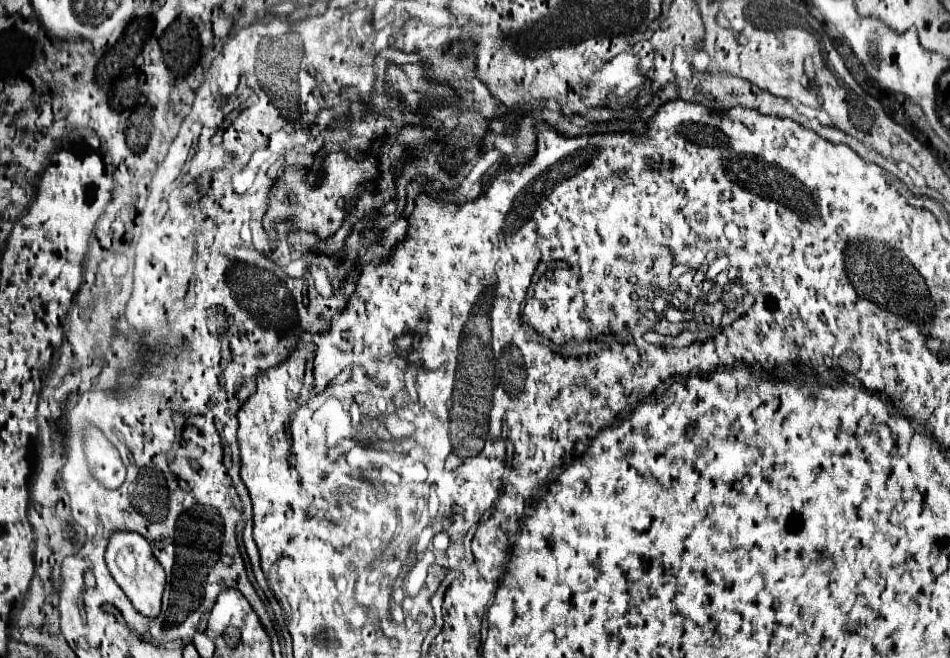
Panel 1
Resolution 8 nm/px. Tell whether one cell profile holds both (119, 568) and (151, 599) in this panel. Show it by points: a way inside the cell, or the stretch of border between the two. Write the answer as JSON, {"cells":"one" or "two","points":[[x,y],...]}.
{"cells":"one","points":[[130,589]]}

